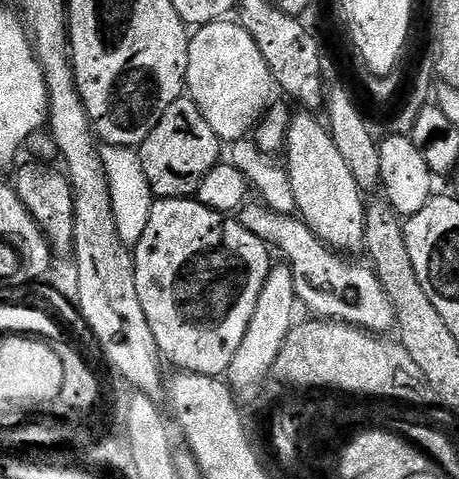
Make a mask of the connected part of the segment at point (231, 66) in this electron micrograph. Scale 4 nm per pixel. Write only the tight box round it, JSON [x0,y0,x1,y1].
[186,18,273,141]

